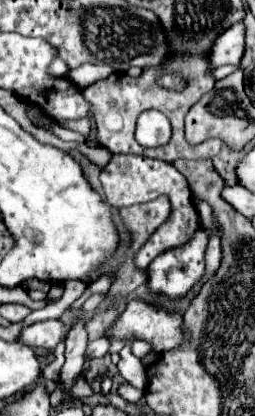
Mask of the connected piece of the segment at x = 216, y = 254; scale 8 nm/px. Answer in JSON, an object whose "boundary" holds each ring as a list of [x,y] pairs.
{"boundary":[[[210,233],[209,242],[205,251],[206,273],[213,275],[219,268],[222,259],[220,238]]]}

